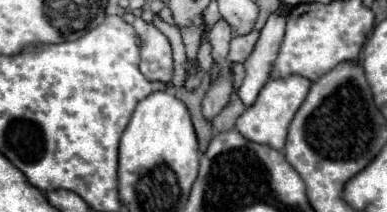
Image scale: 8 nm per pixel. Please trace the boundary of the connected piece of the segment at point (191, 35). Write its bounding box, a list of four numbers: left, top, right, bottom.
[179,24,201,60]

